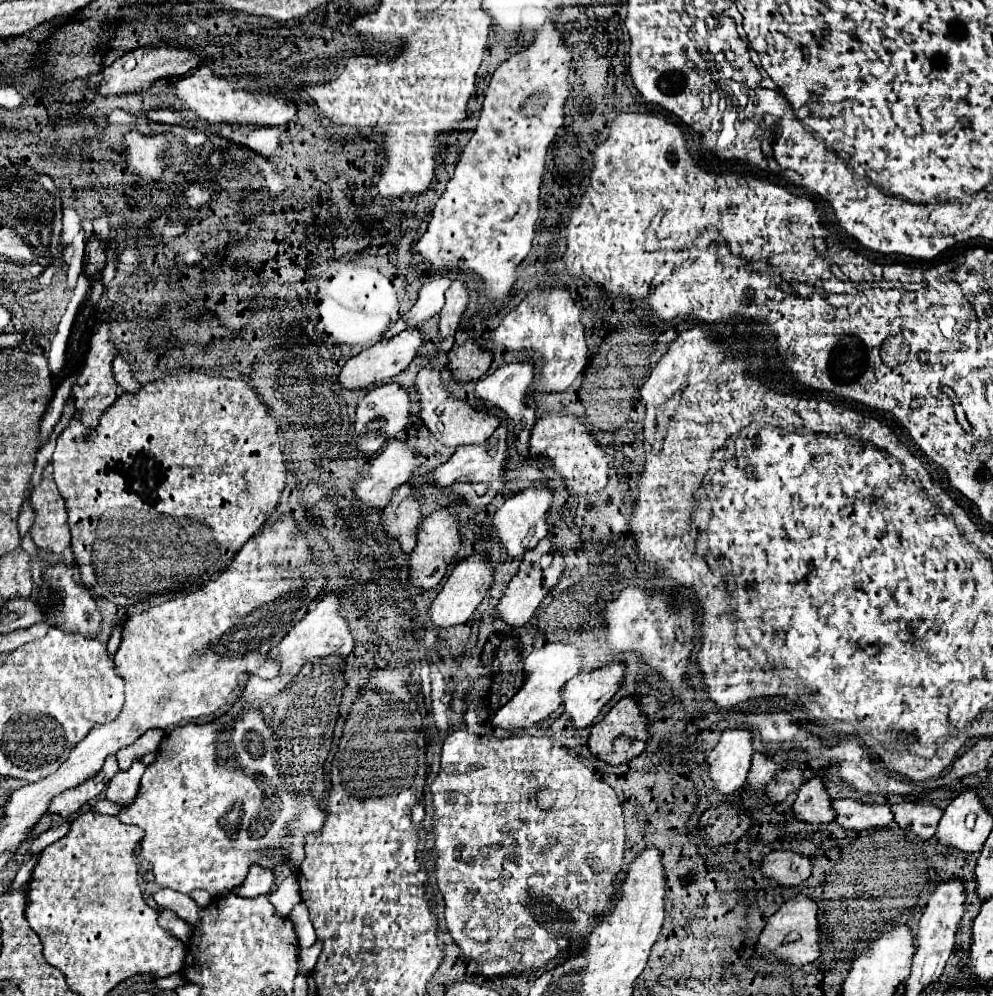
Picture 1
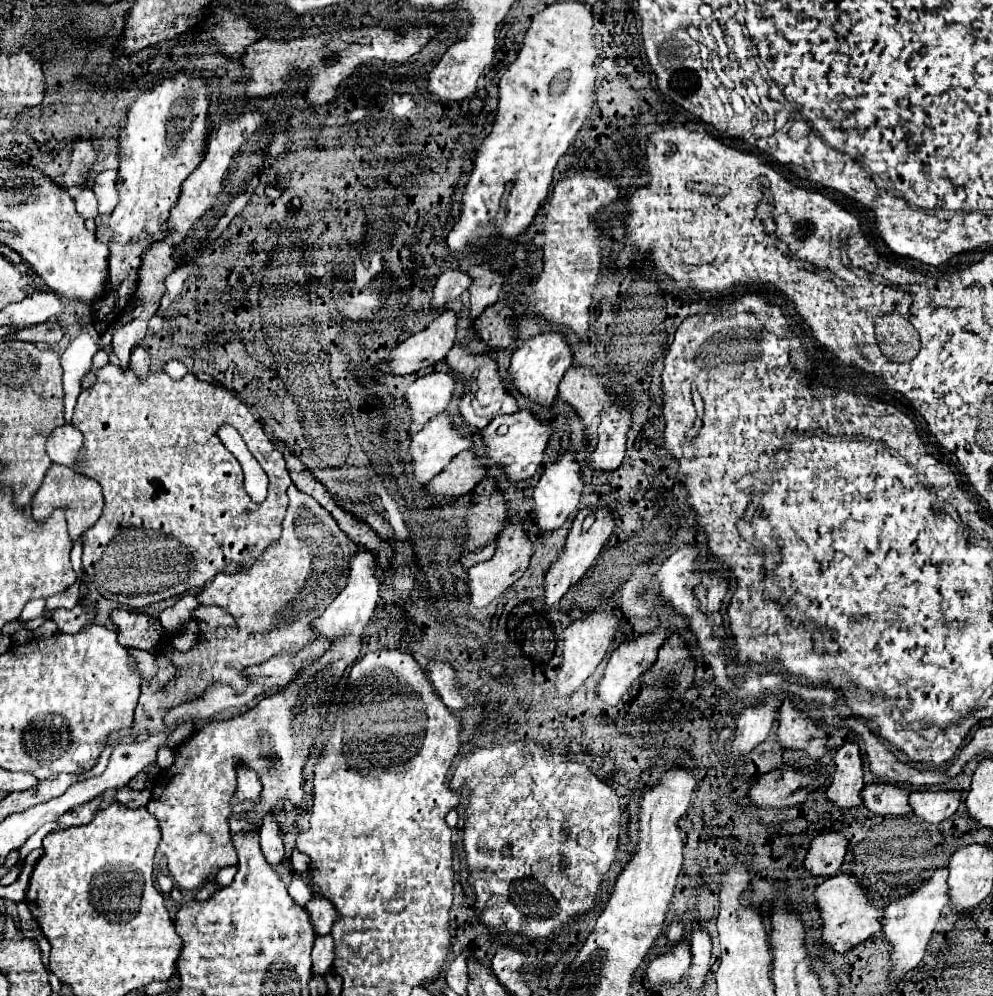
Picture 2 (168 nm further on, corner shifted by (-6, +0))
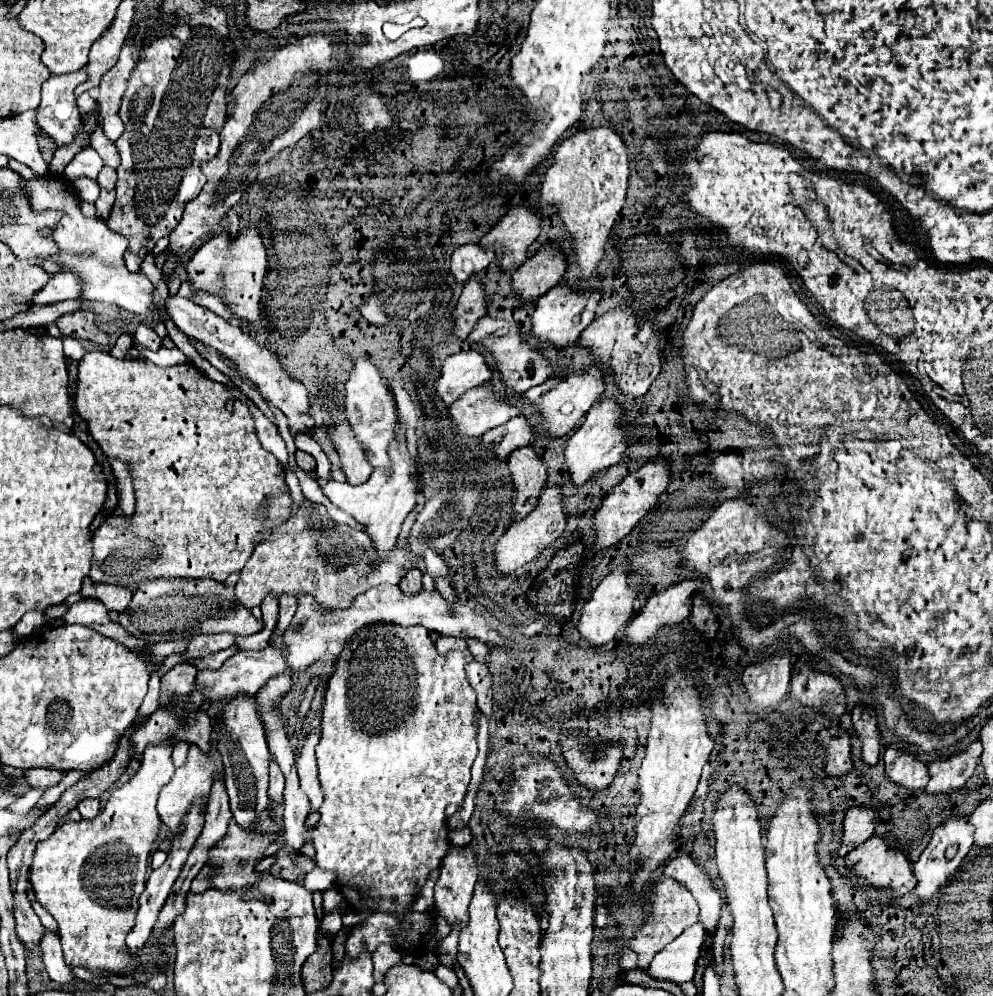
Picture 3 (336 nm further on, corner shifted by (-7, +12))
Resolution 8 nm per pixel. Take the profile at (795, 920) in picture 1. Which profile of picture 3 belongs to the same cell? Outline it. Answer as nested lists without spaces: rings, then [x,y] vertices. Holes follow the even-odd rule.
[[[872,836],[870,840],[866,840],[864,844],[860,844],[856,850],[846,854],[846,864],[854,870],[854,874],[858,878],[864,878],[868,882],[872,882],[874,886],[878,886],[880,890],[884,890],[886,896],[892,894],[908,894],[914,890],[916,886],[916,876],[912,870],[912,860],[906,852],[898,850],[896,846],[892,846],[886,836]]]

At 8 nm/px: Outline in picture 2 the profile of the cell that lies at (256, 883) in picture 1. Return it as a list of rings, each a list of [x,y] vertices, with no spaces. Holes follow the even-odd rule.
[[[267,816],[263,820],[263,826],[259,830],[259,838],[261,838],[261,850],[265,854],[267,864],[273,866],[273,868],[277,868],[277,864],[283,862],[285,854],[283,854],[281,830],[279,830],[279,824],[275,822],[273,816]]]

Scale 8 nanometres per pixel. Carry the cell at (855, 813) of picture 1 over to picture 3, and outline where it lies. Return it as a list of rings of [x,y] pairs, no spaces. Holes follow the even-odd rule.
[[[890,744],[884,754],[886,774],[892,782],[906,786],[906,788],[924,788],[930,780],[928,766],[920,762],[912,752]]]

